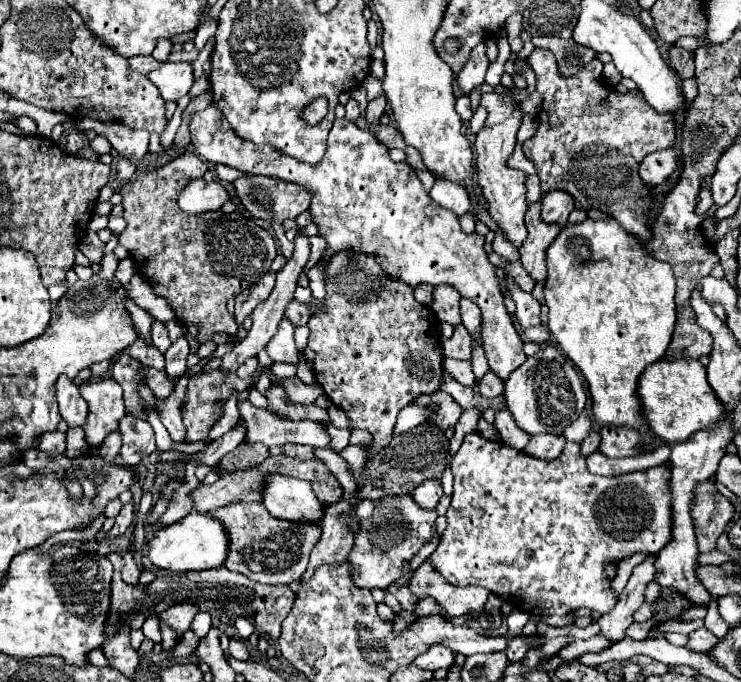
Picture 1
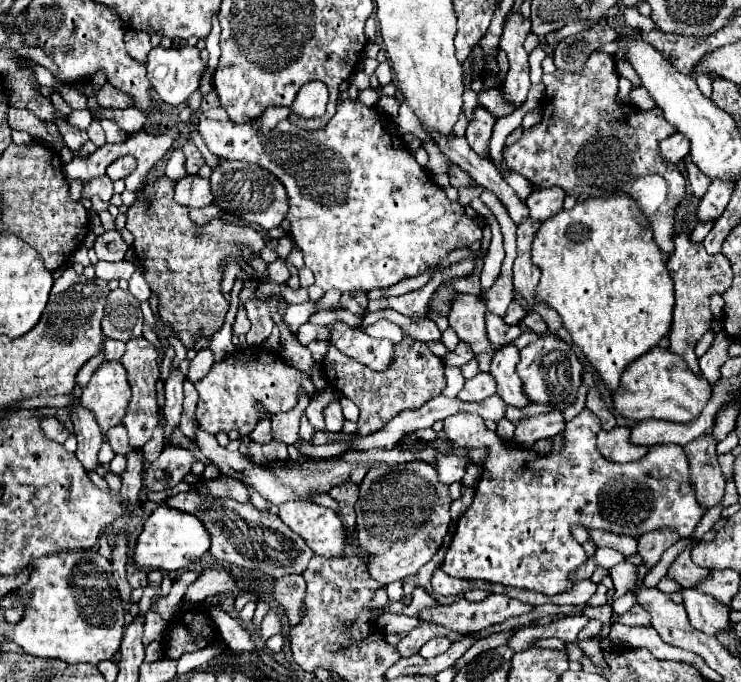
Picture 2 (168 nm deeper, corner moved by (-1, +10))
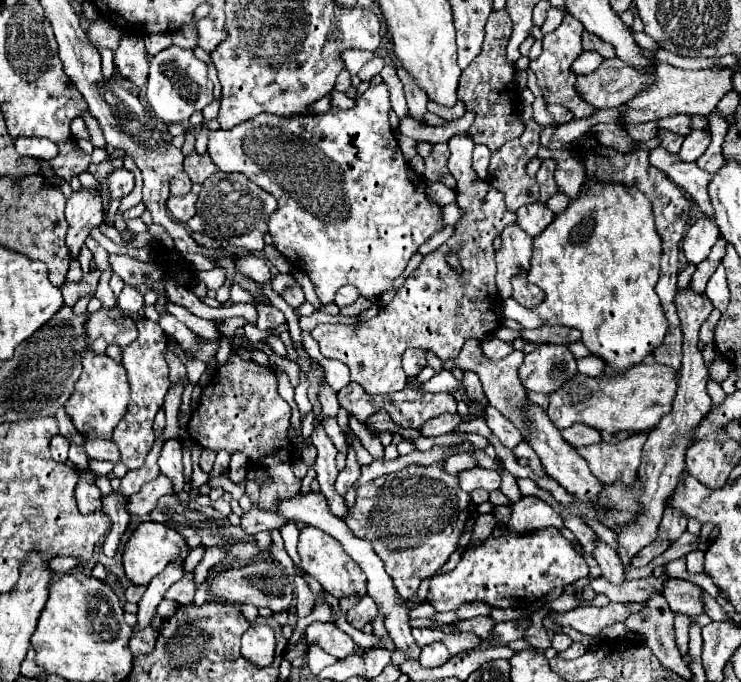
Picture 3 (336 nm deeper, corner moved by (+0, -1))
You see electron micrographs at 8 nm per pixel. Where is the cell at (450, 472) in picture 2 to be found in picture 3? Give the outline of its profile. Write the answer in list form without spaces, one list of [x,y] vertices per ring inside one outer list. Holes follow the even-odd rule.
[[[471,468],[459,474],[459,484],[465,492],[473,492],[477,488],[483,488],[487,492],[499,490],[501,486],[501,476],[493,470],[485,470],[485,468]]]

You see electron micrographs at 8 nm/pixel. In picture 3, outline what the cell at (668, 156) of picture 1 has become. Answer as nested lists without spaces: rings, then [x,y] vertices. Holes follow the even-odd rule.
[[[693,130],[681,146],[681,160],[685,162],[697,162],[699,156],[703,156],[703,152],[707,150],[707,146],[711,144],[711,132],[707,130]]]

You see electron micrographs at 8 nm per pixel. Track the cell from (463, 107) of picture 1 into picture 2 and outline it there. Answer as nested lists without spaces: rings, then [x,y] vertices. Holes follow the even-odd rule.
[[[476,105],[474,119],[466,127],[466,141],[478,151],[480,157],[486,157],[486,153],[488,153],[486,149],[488,149],[488,141],[490,141],[494,123],[496,123],[496,117],[484,105]]]

